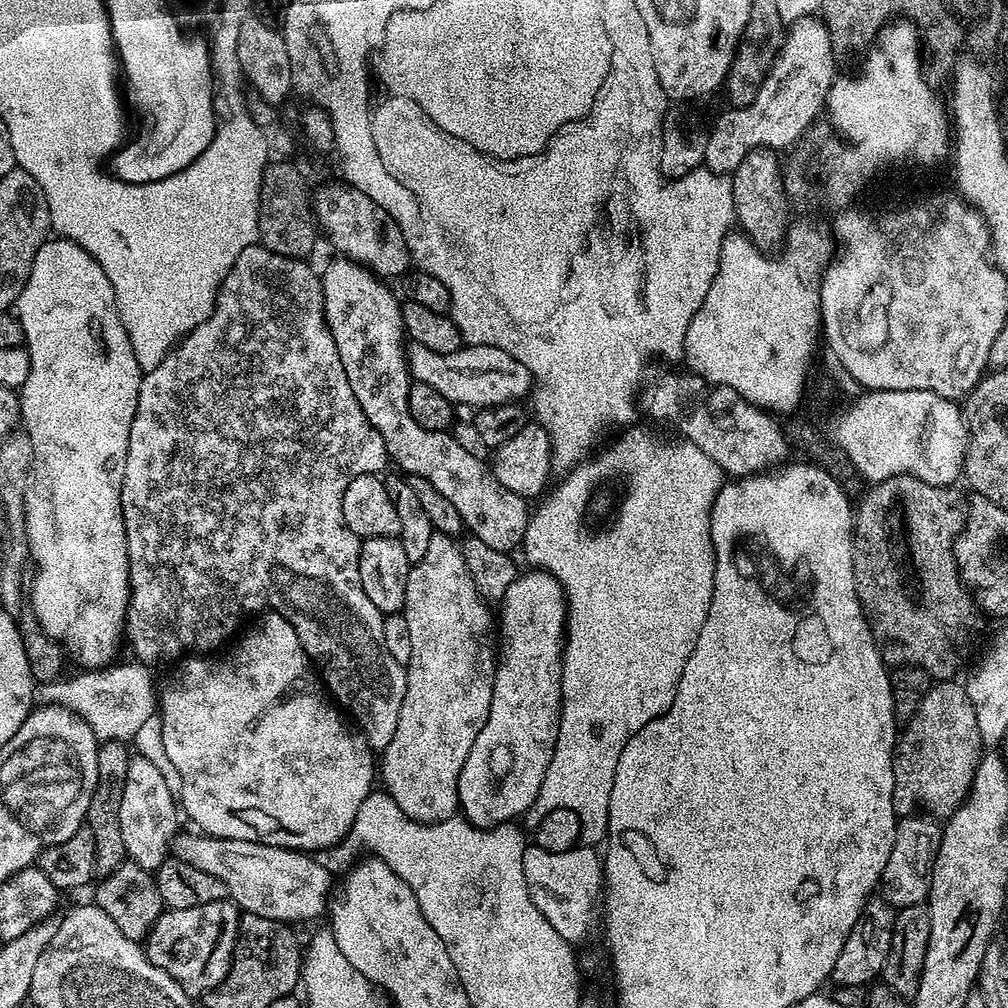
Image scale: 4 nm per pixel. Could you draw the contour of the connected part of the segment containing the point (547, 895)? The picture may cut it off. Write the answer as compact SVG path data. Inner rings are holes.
M577 846L565 852L525 847L522 874L526 874L526 890L530 890L534 906L542 910L542 918L546 918L568 944L579 946L595 930L596 911L601 911L604 891L604 862L595 847Z

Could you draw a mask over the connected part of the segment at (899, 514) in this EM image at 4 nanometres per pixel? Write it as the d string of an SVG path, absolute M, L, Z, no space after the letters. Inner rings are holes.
M891 476L882 482L871 485L868 493L857 503L854 508L854 535L852 538L852 561L854 562L854 578L856 579L856 593L860 599L860 605L864 611L864 617L868 619L868 625L872 631L872 637L876 639L876 645L880 647L880 655L883 656L885 664L889 666L911 666L926 670L933 681L948 682L952 676L964 664L964 659L972 652L972 643L980 636L980 627L983 626L985 617L976 605L976 598L969 592L960 577L960 568L956 565L956 555L953 546L962 529L964 529L964 518L966 515L965 497L960 497L959 487L930 486L913 476ZM916 548L916 576L912 573L912 564L904 560L904 552L912 552Z

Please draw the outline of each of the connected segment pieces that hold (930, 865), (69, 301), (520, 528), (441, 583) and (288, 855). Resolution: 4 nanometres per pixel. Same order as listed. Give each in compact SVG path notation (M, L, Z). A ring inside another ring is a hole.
M920 814L905 815L897 823L894 846L890 850L890 862L886 862L882 881L883 899L887 900L893 908L899 910L927 901L941 831L941 825L935 819L925 818Z
M49 238L44 241L38 254L34 254L30 278L26 278L26 286L22 286L22 294L18 294L16 299L14 317L21 326L22 344L28 349L28 357L30 358L30 374L24 385L18 390L22 428L27 433L32 447L30 483L35 488L44 488L44 500L42 500L42 506L36 512L36 516L42 516L42 520L46 520L46 524L48 524L48 532L46 532L46 540L42 544L42 550L38 546L38 550L30 557L30 560L33 565L42 564L42 562L38 562L39 560L48 560L48 568L56 568L56 582L52 586L46 586L44 572L42 572L44 568L34 566L34 575L31 577L30 584L40 584L40 596L30 598L30 600L38 600L38 602L30 602L30 612L36 615L34 620L38 628L49 639L55 640L60 645L80 644L80 632L86 632L86 624L80 624L80 622L84 618L88 618L88 669L107 668L117 659L115 656L120 644L122 648L122 637L125 635L128 619L128 595L132 589L128 577L128 547L126 546L124 515L120 505L120 491L122 490L122 474L126 466L126 454L130 442L130 426L134 418L134 410L138 406L138 390L140 389L142 373L138 366L138 360L134 358L130 338L120 321L110 280L106 278L102 266L98 266L98 262L94 262L94 258L90 258L90 254L86 254L86 250L82 250L82 246L78 246L74 242L63 238ZM68 488L88 488L88 492L70 492Z
M335 258L325 266L320 276L320 285L324 291L324 317L328 323L330 334L334 338L334 346L338 346L338 358L342 362L342 370L346 370L346 379L350 382L350 390L354 390L354 398L358 398L358 406L362 406L362 414L382 434L382 442L388 451L388 459L397 464L401 473L408 476L426 478L442 498L453 504L462 518L465 529L471 535L482 538L486 546L494 546L494 550L511 553L512 548L519 549L524 542L528 529L530 508L527 508L525 497L514 494L514 490L506 490L498 478L494 478L491 467L485 461L474 458L469 452L462 450L447 431L435 432L418 426L410 412L407 395L413 379L408 374L408 353L406 351L406 333L402 318L402 304L387 288L385 281L376 273L355 264L353 260Z
M434 534L425 556L408 569L402 609L410 629L408 681L398 730L382 749L384 761L378 764L383 787L398 802L401 817L409 816L420 826L457 815L458 778L478 730L488 721L498 655L494 616L488 612L489 605L470 582L460 544L453 537Z
M181 831L177 835L170 845L171 855L218 878L218 882L226 886L237 908L262 918L285 922L316 920L323 912L325 915L330 904L334 876L318 866L313 855L295 852L292 848L259 844L253 840L223 840L192 832Z

